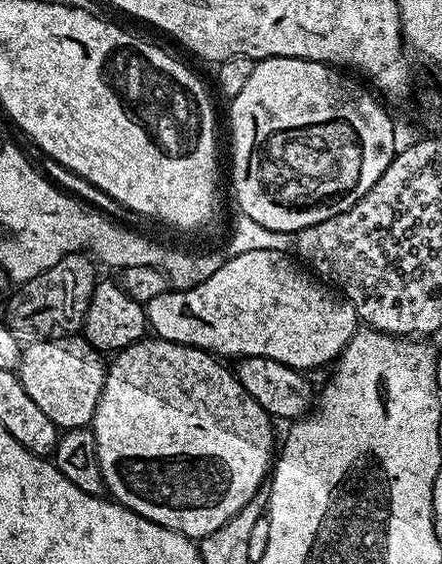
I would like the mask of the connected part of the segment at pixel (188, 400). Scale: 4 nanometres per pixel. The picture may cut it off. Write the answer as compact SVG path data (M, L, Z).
M157 336L133 343L129 347L120 349L110 358L101 399L97 403L95 418L90 424L97 443L97 459L101 463L101 475L107 484L106 492L118 504L133 510L137 515L166 529L184 533L192 539L198 539L217 531L221 523L237 515L237 511L241 511L241 507L245 507L245 503L249 503L249 499L253 499L253 495L264 488L273 469L273 458L277 453L277 437L275 441L275 433L271 430L271 424L273 424L271 414L265 412L261 403L257 403L257 399L253 399L253 395L245 391L245 387L241 387L234 372L228 366L226 369L222 364L226 365L218 356L208 353L206 349L173 343Z

